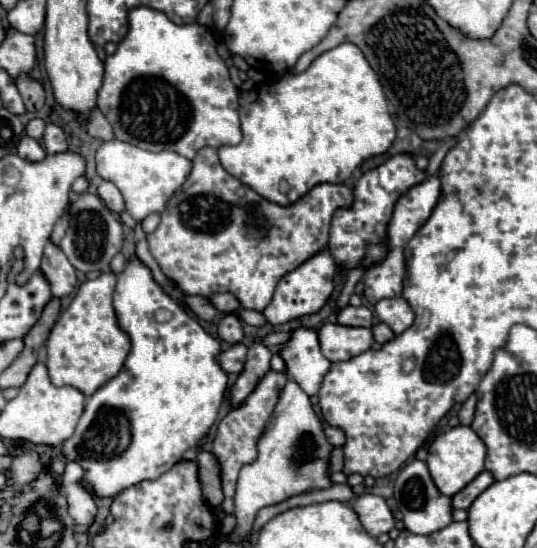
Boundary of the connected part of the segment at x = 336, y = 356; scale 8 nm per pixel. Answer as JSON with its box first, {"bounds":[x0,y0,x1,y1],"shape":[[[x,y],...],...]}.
{"bounds":[319,324,373,362],"shape":[[[323,324],[319,330],[319,344],[329,362],[341,362],[369,350],[373,346],[373,334],[369,328]]]}

